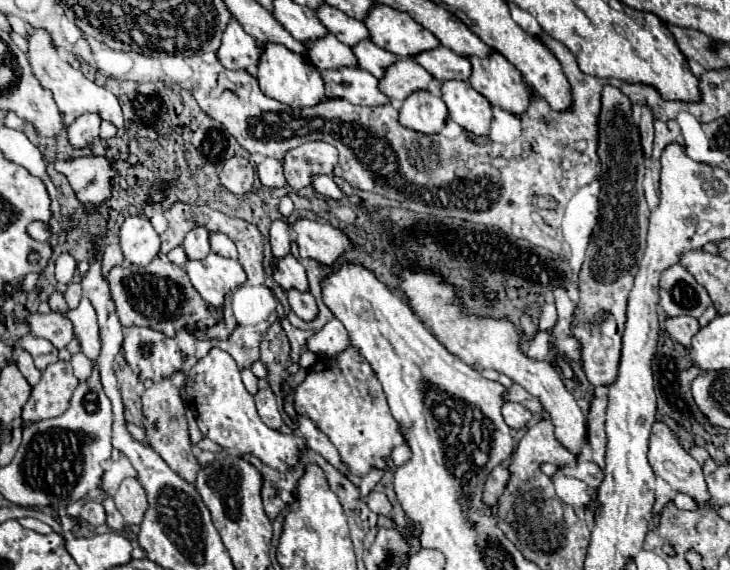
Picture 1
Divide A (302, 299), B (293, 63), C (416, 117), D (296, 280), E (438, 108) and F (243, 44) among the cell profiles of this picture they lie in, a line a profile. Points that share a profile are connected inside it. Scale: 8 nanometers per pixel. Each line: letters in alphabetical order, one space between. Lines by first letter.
A
B
C E
D
F

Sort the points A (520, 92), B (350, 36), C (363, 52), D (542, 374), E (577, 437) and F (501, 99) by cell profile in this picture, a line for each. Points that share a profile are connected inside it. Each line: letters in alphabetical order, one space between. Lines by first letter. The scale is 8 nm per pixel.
A F
B
C
D E

